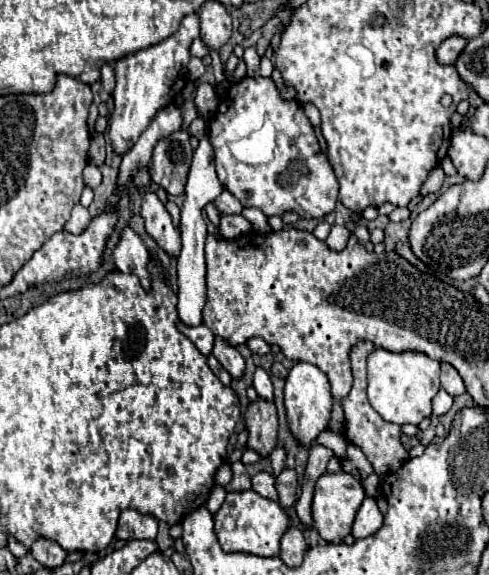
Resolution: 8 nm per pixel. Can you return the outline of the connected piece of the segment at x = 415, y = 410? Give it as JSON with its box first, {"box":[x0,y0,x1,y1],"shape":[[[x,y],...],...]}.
{"box":[367,348,439,424],"shape":[[[375,348],[367,358],[367,396],[371,406],[383,420],[403,424],[419,424],[431,416],[431,400],[439,392],[439,362],[423,352],[387,352]]]}

